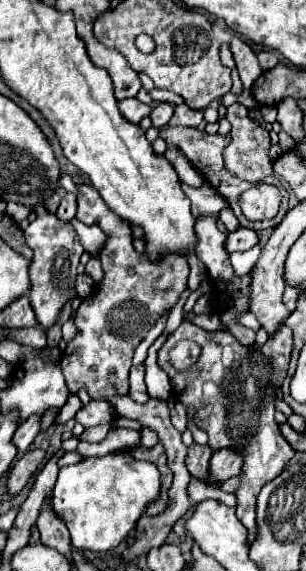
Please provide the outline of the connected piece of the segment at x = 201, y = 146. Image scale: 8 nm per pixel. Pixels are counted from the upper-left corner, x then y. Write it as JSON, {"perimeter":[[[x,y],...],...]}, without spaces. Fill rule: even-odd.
{"perimeter":[[[162,127],[162,129],[160,129],[160,137],[162,137],[168,145],[174,145],[174,147],[182,149],[182,153],[184,153],[184,155],[190,159],[190,163],[198,169],[198,173],[202,175],[202,179],[204,179],[206,183],[210,183],[210,185],[228,201],[230,209],[234,211],[234,215],[238,217],[238,221],[240,221],[242,227],[250,227],[250,229],[254,229],[254,231],[266,231],[266,229],[276,229],[276,225],[284,219],[284,215],[286,215],[286,211],[288,211],[288,191],[286,191],[282,185],[278,185],[278,187],[280,187],[280,193],[282,193],[282,207],[280,207],[280,211],[278,211],[278,215],[276,215],[274,219],[270,219],[270,221],[248,221],[248,219],[242,215],[242,211],[240,211],[240,207],[238,207],[238,195],[240,195],[244,189],[248,189],[250,183],[236,179],[234,175],[230,175],[230,173],[224,169],[222,151],[224,151],[224,147],[226,147],[228,141],[230,141],[230,133],[228,133],[228,135],[220,135],[220,133],[210,135],[210,133],[200,131],[200,129],[194,129],[194,127]]]}

